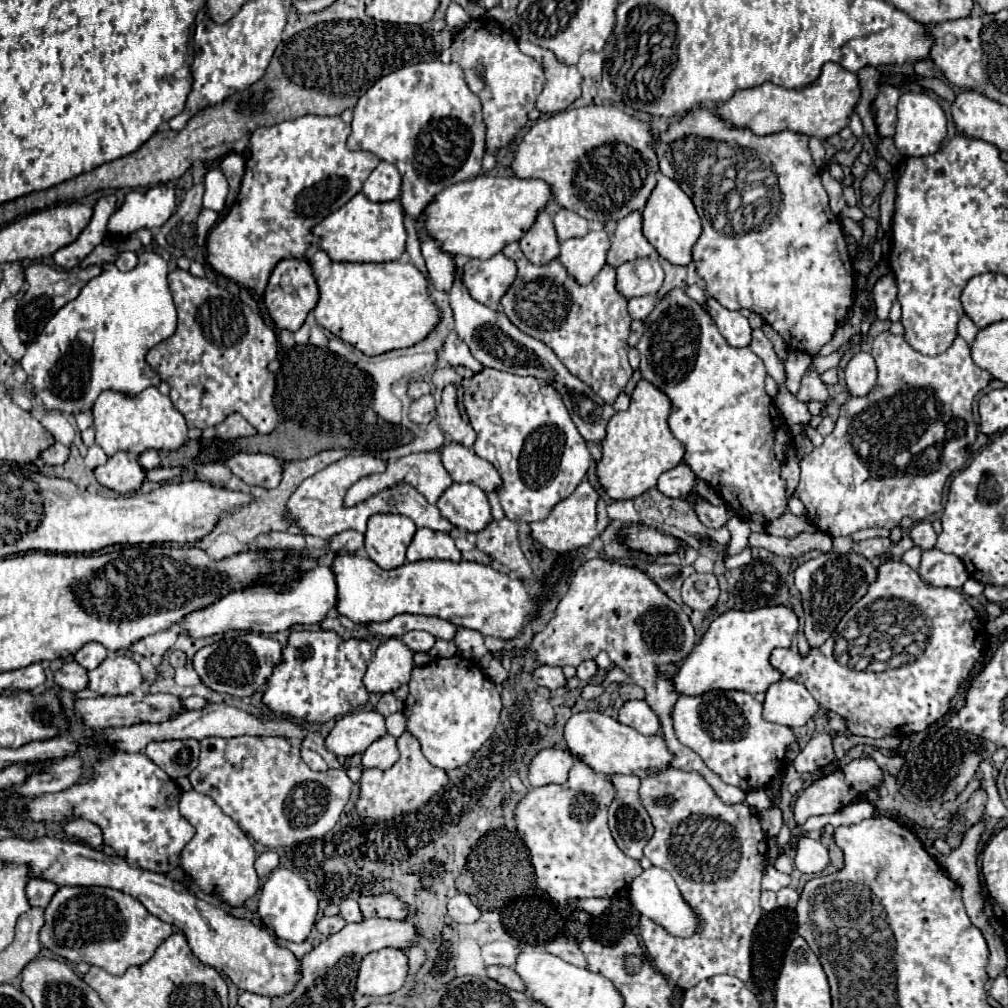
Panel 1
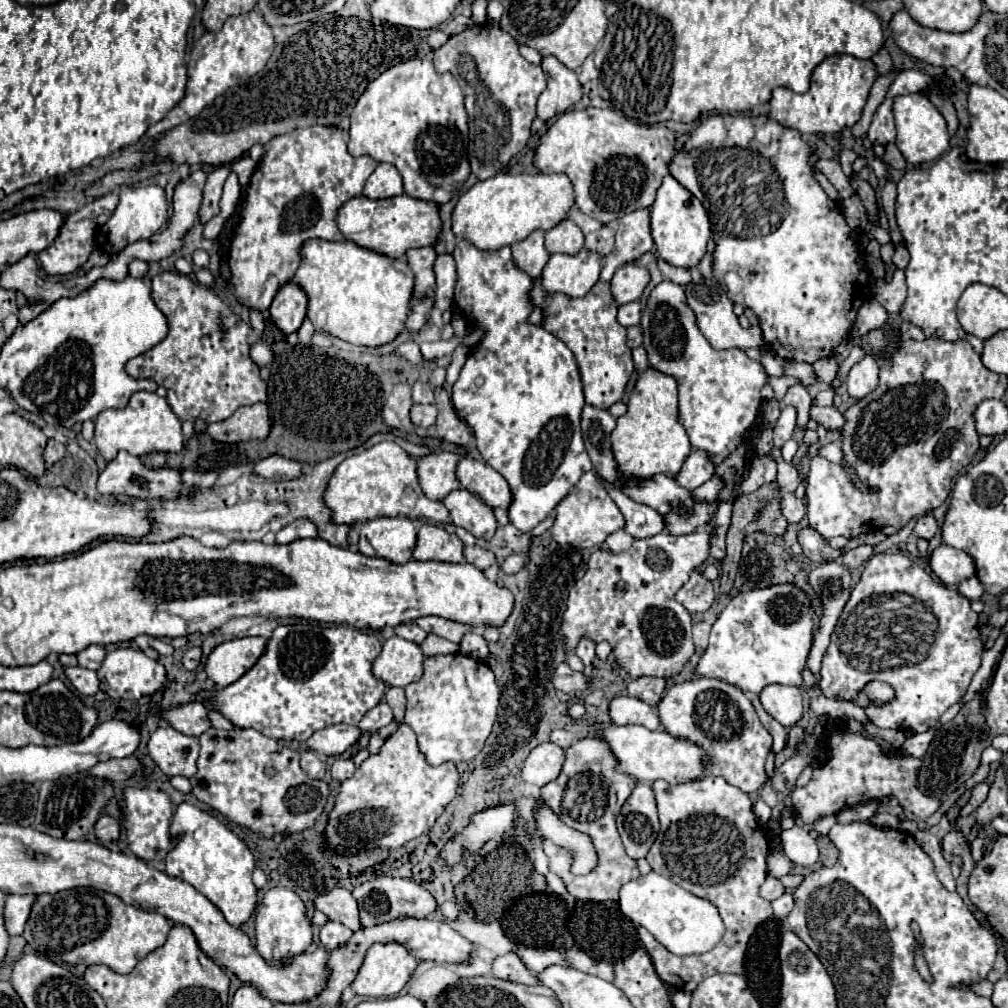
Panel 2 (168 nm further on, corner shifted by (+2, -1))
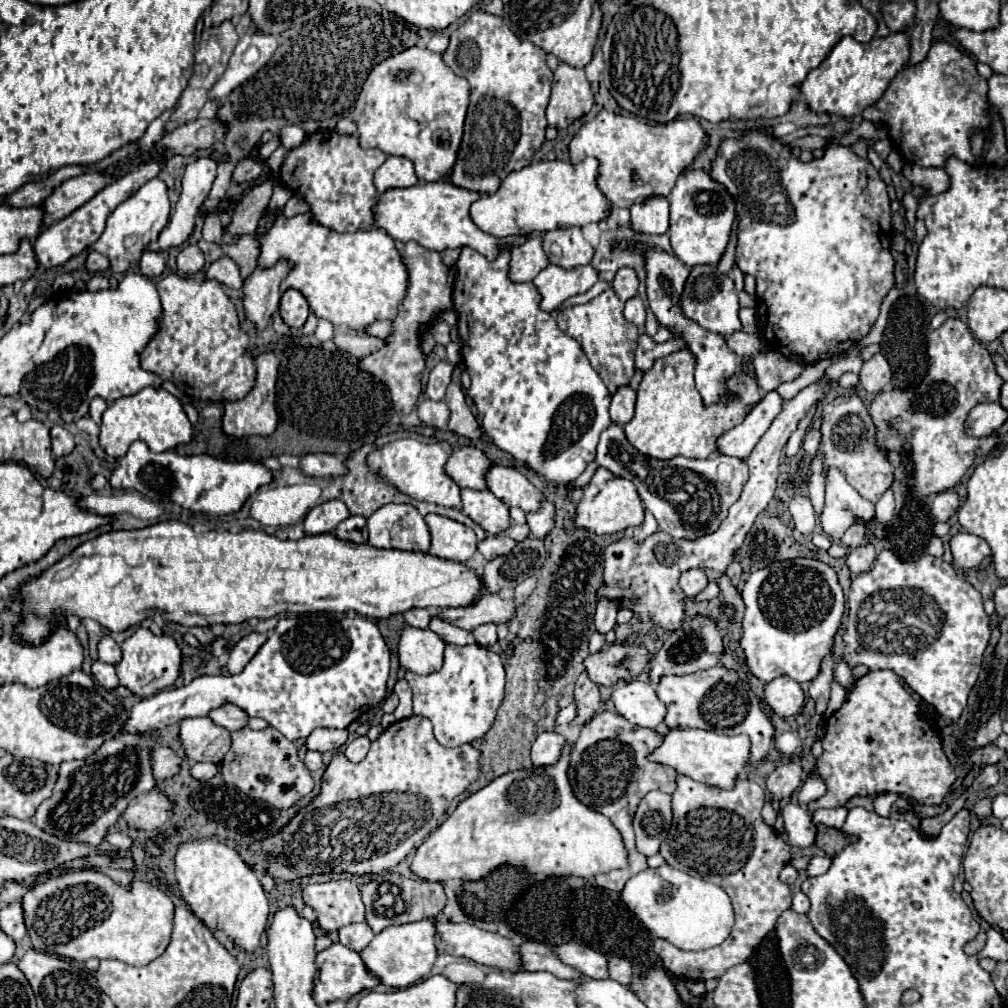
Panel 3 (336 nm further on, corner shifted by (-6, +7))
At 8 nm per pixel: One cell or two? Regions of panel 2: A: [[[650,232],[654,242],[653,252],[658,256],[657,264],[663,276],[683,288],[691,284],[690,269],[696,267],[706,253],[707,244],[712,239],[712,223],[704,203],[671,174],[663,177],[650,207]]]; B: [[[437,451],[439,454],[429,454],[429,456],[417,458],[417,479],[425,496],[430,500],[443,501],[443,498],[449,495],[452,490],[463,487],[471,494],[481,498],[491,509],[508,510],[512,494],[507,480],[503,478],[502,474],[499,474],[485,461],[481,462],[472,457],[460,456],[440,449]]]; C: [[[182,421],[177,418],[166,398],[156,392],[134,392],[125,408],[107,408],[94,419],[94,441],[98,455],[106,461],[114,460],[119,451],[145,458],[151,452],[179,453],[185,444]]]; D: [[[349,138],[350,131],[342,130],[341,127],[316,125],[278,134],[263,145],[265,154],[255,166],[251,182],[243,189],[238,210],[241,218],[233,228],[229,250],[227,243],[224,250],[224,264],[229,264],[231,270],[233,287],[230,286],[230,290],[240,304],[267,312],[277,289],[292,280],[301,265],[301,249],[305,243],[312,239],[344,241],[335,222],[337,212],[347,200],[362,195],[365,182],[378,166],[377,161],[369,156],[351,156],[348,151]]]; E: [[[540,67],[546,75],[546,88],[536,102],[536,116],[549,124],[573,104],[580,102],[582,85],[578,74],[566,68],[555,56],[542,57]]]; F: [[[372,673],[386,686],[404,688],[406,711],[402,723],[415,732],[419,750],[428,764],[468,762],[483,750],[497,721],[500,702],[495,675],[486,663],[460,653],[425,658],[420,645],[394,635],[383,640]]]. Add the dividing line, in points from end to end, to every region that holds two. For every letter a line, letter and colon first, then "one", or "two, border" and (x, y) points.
A: two, border (658, 258), (673, 266), (689, 269)
B: two, border (461, 456), (456, 463), (454, 472), (456, 479), (462, 486)
C: one
D: one
E: one
F: two, border (426, 658), (422, 662), (422, 673), (420, 676), (403, 687)

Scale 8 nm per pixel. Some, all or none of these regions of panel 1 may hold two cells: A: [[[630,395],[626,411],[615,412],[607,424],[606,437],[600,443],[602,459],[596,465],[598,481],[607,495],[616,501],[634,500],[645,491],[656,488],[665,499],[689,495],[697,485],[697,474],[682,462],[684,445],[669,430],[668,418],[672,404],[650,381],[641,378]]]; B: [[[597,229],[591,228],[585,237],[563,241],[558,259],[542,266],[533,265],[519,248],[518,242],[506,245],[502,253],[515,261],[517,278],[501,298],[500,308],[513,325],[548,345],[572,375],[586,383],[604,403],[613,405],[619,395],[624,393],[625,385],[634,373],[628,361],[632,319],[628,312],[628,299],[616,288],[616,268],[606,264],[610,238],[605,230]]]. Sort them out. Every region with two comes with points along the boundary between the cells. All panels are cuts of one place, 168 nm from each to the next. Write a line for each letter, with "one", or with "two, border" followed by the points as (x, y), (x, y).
A: two, border (682, 462), (663, 472), (657, 479), (656, 487)
B: two, border (557, 260), (580, 284), (590, 282), (605, 263)

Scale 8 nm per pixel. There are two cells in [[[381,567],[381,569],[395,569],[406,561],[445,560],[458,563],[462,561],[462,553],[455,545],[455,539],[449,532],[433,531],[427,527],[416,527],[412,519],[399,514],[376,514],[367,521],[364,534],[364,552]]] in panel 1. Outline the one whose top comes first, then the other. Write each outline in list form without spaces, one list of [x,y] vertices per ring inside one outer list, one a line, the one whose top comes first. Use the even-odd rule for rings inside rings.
[[[373,515],[367,521],[363,554],[381,569],[395,569],[406,563],[406,552],[417,528],[405,515]]]
[[[420,527],[409,544],[406,558],[409,562],[437,559],[458,563],[462,561],[462,553],[449,532]]]

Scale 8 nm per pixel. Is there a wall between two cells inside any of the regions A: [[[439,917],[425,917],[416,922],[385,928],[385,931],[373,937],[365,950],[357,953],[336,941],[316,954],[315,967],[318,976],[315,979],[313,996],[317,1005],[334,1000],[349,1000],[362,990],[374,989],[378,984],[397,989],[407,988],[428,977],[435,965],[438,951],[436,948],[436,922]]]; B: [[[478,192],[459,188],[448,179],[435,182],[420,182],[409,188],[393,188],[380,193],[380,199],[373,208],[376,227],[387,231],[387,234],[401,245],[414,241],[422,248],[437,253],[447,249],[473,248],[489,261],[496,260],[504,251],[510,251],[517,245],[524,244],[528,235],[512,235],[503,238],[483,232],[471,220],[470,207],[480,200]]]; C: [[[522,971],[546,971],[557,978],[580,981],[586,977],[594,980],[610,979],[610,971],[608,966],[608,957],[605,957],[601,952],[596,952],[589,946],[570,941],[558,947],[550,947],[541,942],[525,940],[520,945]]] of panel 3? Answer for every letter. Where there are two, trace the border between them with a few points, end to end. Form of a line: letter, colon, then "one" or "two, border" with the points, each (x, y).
A: two, border (360, 953), (359, 955), (368, 971), (380, 982)
B: one
C: two, border (555, 948), (555, 953), (563, 962), (577, 967), (585, 977)

